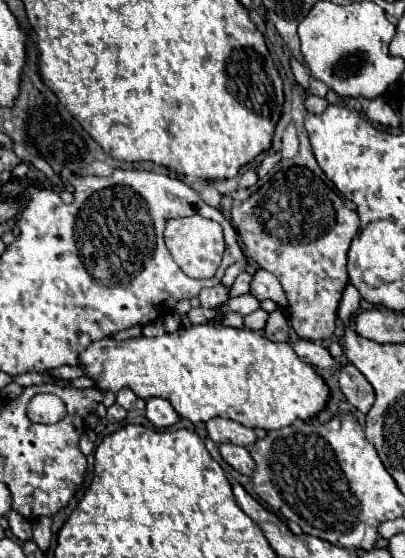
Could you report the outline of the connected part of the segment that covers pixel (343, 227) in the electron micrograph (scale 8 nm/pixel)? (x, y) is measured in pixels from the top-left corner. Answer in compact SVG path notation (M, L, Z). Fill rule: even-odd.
M290 167L270 177L250 199L232 207L232 221L242 237L248 257L252 257L262 269L274 273L284 287L290 311L290 325L300 339L326 341L336 329L338 303L342 291L348 285L346 253L352 237L358 233L360 219L356 211L344 207L342 197L330 189L320 177L304 167Z

